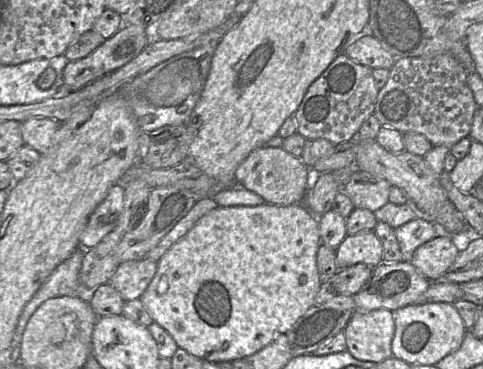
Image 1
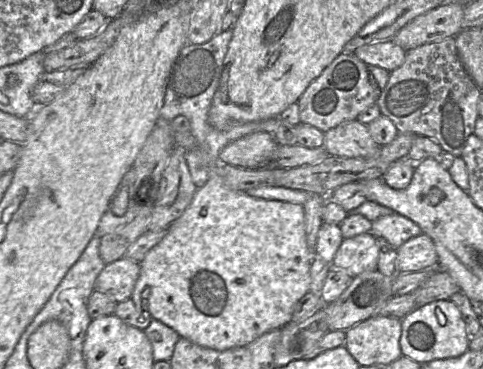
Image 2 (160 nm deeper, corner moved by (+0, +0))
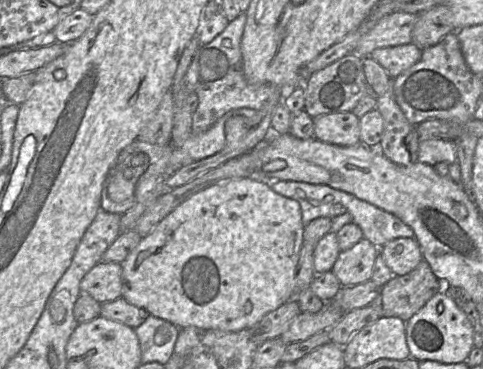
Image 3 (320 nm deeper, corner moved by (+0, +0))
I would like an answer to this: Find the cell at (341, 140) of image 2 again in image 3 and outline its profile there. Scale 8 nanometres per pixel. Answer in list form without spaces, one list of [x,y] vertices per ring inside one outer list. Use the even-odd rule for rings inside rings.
[[[352,111],[313,118],[315,138],[329,144],[353,146],[361,143],[359,118]]]

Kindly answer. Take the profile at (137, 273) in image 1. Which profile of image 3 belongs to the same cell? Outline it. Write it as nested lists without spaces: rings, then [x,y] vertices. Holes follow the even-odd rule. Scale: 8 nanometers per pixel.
[[[99,262],[81,280],[81,292],[90,294],[100,303],[109,302],[122,297],[122,266],[117,262]]]

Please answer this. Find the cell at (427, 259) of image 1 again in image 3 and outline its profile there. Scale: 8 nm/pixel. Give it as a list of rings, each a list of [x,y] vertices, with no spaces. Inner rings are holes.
[[[415,237],[393,239],[379,248],[379,253],[393,276],[409,273],[423,260],[421,248]]]

